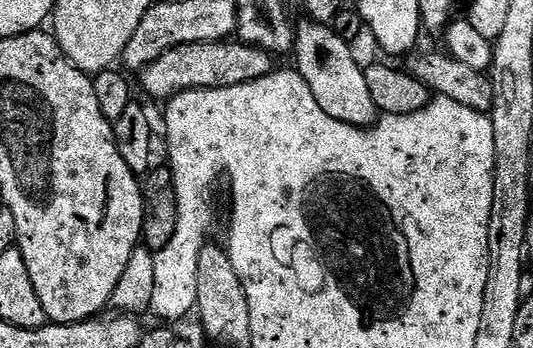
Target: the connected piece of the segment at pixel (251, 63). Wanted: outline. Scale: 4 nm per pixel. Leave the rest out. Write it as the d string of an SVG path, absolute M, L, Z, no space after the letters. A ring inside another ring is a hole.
M239 39L186 43L158 55L154 63L139 70L138 77L141 87L150 96L157 97L160 101L168 101L171 97L179 98L195 89L238 87L242 83L257 81L274 72L272 61L273 54L253 45L246 45Z

